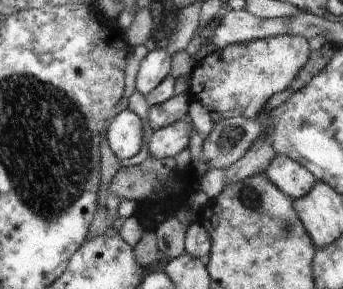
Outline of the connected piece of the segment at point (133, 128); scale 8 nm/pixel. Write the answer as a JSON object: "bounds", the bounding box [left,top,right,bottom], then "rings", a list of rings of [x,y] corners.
{"bounds":[106,108,144,160],"rings":[[[124,108],[111,119],[106,138],[112,152],[119,160],[128,160],[136,156],[142,148],[144,140],[142,120],[132,110]]]}

